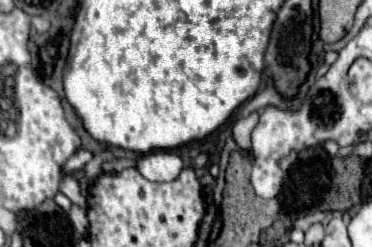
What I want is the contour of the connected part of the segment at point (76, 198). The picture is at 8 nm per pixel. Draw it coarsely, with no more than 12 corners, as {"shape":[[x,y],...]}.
{"shape":[[63,176],[59,190],[73,200],[85,206],[85,198],[79,192],[79,184],[73,176]]}

